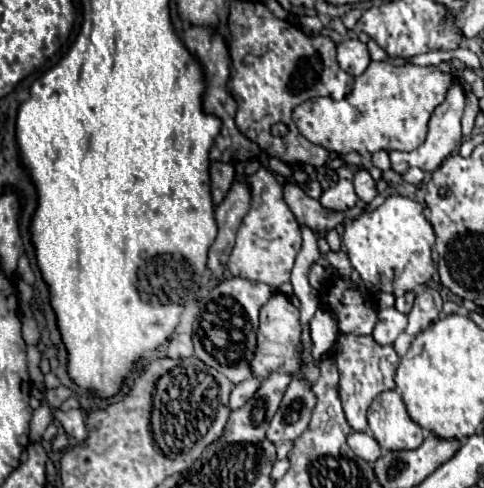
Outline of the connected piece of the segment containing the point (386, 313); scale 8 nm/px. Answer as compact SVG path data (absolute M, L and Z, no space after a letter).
M388 307L378 311L378 323L372 337L380 345L392 345L404 329L406 329L406 315L400 313L396 307Z

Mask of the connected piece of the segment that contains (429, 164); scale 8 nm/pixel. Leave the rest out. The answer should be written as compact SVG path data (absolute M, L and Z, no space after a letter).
M454 79L452 85L450 85L450 89L448 89L448 93L446 93L444 103L440 103L440 105L434 109L432 117L430 117L426 141L424 141L418 149L414 149L414 151L410 151L410 153L388 151L390 161L392 161L392 169L394 169L396 173L404 173L404 171L406 171L406 165L408 165L408 167L418 167L418 169L422 169L424 173L426 173L426 171L430 171L430 173L436 171L436 169L442 165L442 161L456 149L456 145L460 145L460 139L462 139L460 119L462 119L462 113L464 113L464 105L466 105L464 87L460 85L460 81Z

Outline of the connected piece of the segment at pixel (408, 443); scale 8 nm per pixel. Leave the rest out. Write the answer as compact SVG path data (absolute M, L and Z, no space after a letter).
M384 391L372 401L368 425L378 445L386 451L418 449L424 441L422 427L410 419L398 391Z

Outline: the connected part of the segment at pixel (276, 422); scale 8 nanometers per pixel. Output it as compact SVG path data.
M292 379L280 403L280 409L270 421L266 439L272 441L274 445L298 439L302 431L308 427L312 407L314 407L314 395L310 395L310 385L306 381Z

